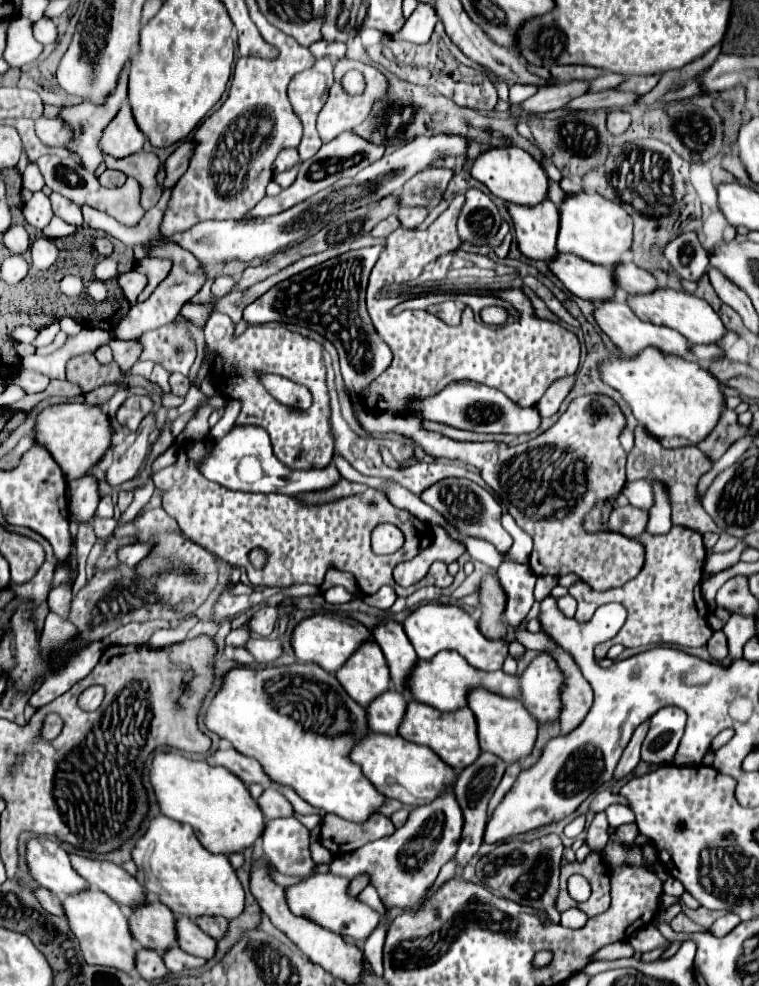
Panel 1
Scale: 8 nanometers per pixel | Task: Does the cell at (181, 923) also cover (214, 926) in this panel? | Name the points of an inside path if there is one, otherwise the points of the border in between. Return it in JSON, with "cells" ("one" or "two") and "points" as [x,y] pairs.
{"cells":"two","points":[[195,919],[196,924],[206,934],[208,934],[209,937],[212,937],[214,940],[217,941]]}

